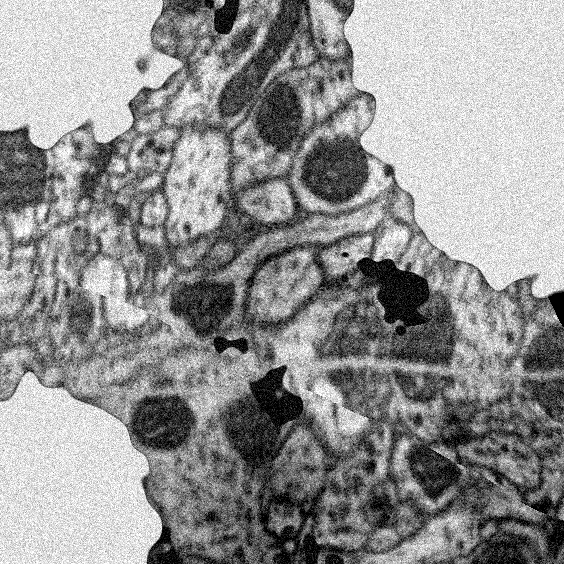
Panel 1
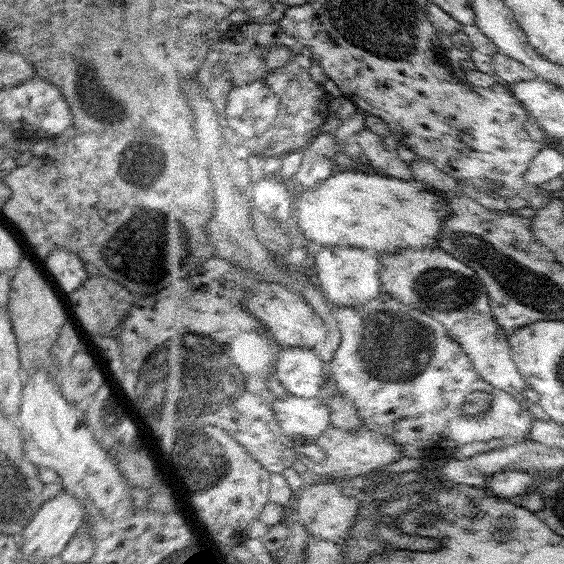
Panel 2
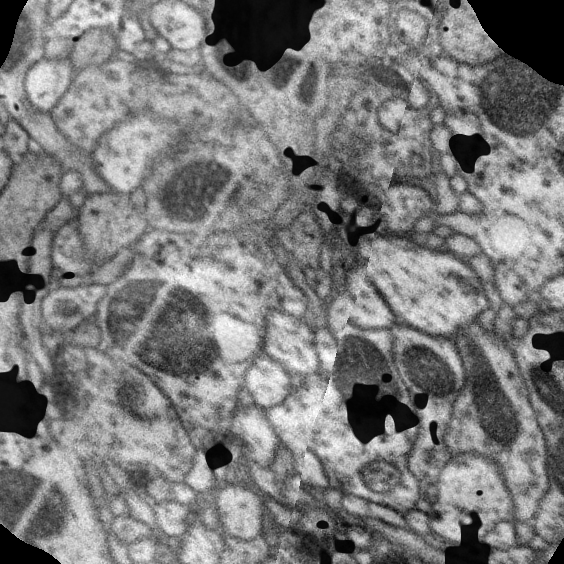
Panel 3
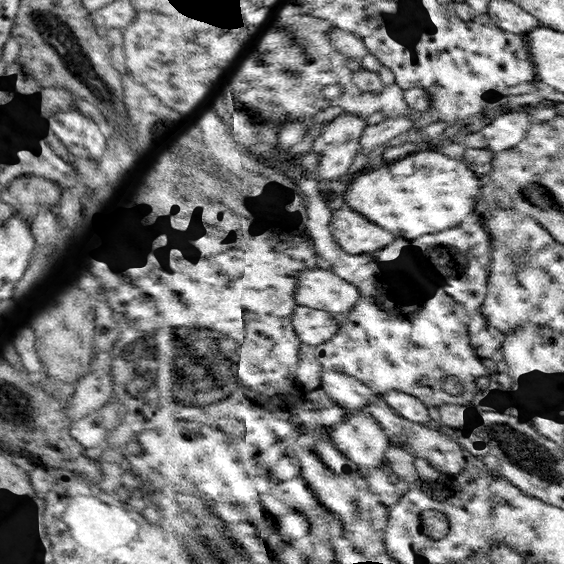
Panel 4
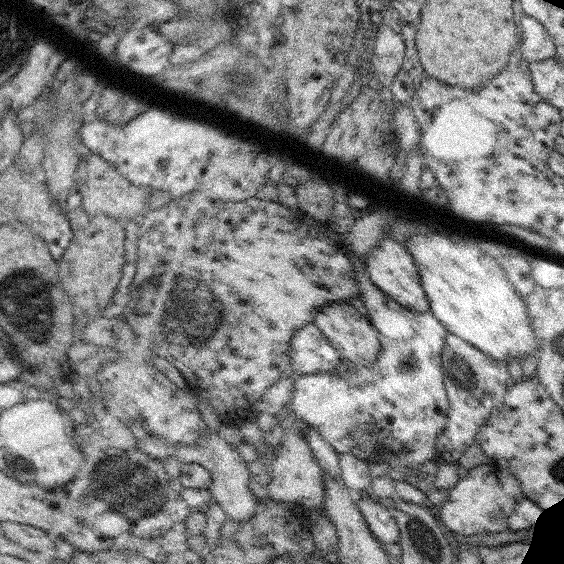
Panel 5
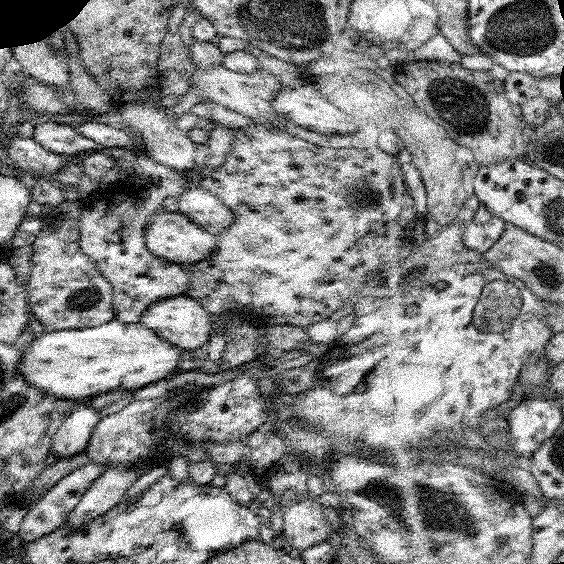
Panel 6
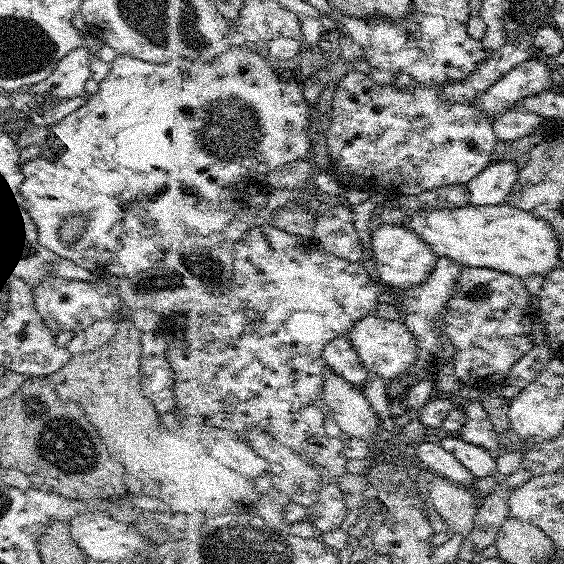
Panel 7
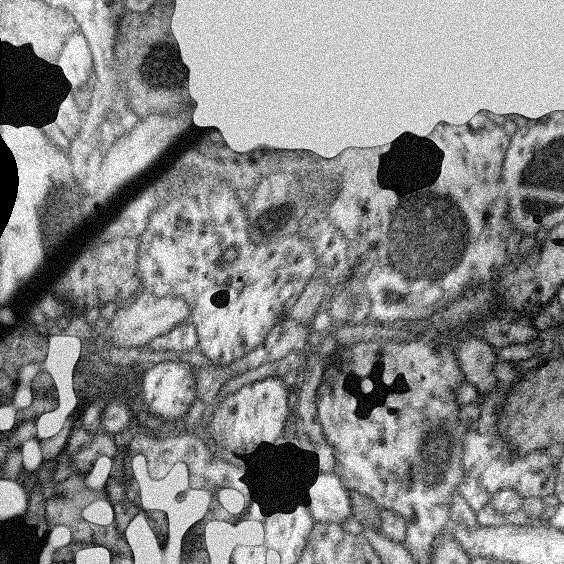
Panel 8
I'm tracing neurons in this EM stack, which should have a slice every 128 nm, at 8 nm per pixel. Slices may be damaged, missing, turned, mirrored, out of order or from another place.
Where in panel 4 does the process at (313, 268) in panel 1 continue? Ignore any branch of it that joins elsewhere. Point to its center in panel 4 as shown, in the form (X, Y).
(321, 288)

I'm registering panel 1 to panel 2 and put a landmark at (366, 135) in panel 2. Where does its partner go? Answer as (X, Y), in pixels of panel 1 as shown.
(129, 165)

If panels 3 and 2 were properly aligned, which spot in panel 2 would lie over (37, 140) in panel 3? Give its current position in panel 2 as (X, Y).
(18, 260)

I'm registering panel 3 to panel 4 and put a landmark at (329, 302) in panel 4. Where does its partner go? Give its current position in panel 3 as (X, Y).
(301, 376)

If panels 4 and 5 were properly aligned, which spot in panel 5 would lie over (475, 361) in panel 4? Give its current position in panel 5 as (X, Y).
(435, 459)

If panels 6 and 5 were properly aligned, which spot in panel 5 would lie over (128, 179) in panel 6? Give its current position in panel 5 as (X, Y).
(357, 438)

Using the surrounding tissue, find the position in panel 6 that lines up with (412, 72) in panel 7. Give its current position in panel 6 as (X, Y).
(177, 501)

